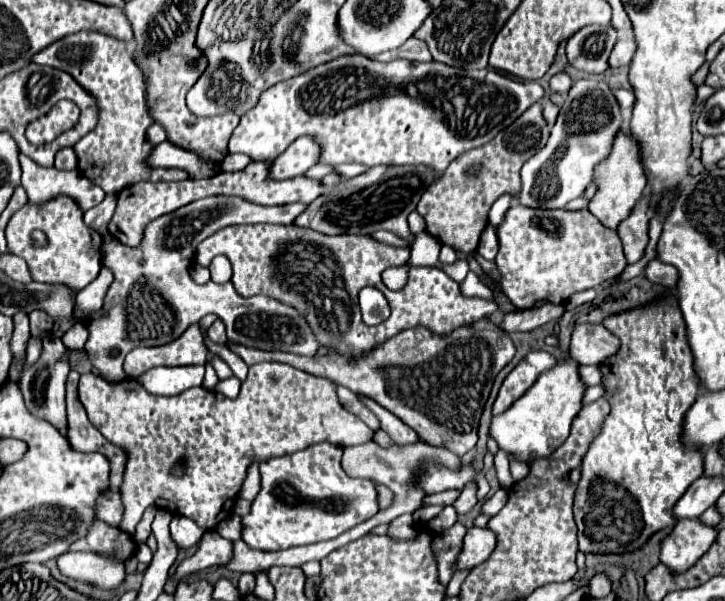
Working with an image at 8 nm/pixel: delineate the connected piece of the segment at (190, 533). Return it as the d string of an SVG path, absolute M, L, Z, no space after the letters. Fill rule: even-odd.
M177 514L173 516L171 538L179 550L187 550L191 546L197 546L203 534L205 534L205 530L201 526L197 526L193 520L189 520L185 516L177 516Z

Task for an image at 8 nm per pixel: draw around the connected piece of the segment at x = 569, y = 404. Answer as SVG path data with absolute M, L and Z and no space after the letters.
M567 356L557 362L553 370L545 370L541 378L521 396L505 414L493 416L489 434L497 440L497 444L509 452L511 458L519 462L529 462L533 458L549 456L555 452L569 436L571 422L579 414L583 406L585 384L579 376L579 364Z

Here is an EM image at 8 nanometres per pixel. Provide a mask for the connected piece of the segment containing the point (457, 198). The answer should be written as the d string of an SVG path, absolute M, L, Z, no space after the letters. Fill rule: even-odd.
M533 104L527 112L523 112L513 126L505 128L493 142L479 146L477 150L469 150L469 154L461 154L461 158L453 160L453 166L445 170L445 174L433 182L417 204L417 212L425 218L427 232L437 238L441 244L455 248L457 252L475 252L479 244L479 236L487 226L487 214L493 202L503 196L511 194L513 198L521 192L521 166L545 146L549 138L551 126L543 118L541 104ZM471 166L479 166L475 174L469 172Z

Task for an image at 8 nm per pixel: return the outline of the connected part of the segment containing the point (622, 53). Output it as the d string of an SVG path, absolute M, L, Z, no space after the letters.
M625 38L625 40L617 40L613 52L611 52L611 58L609 58L609 64L611 68L617 68L617 66L627 66L631 62L635 54L635 42L631 38Z

